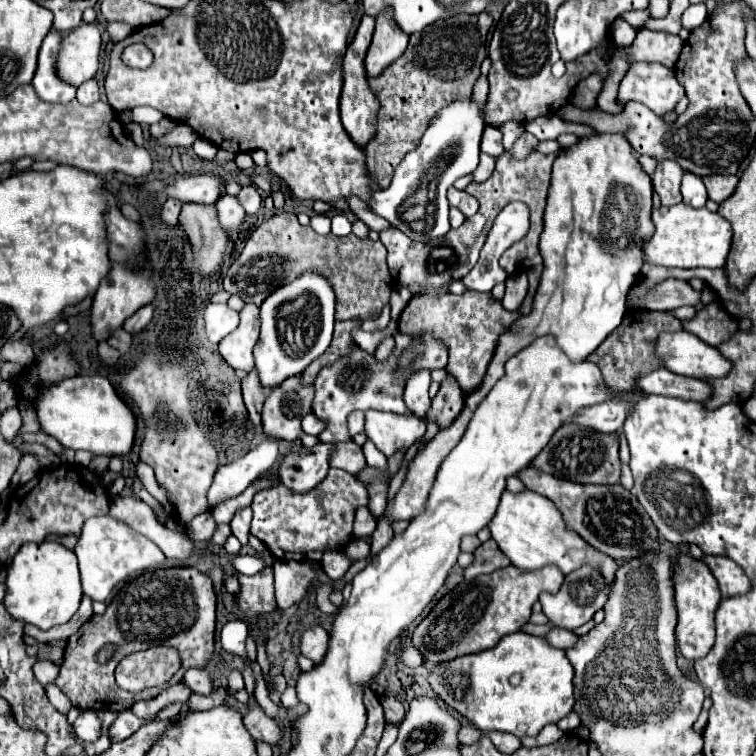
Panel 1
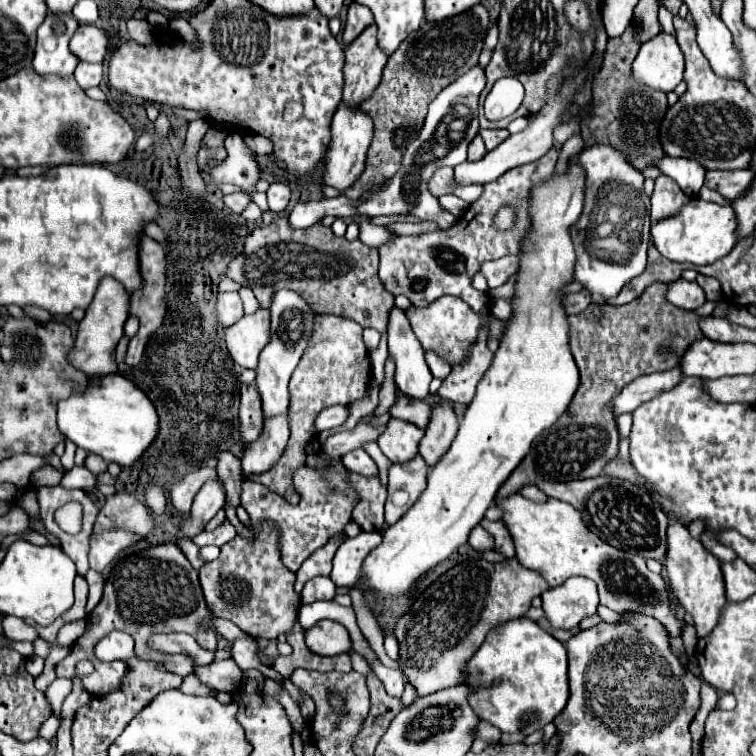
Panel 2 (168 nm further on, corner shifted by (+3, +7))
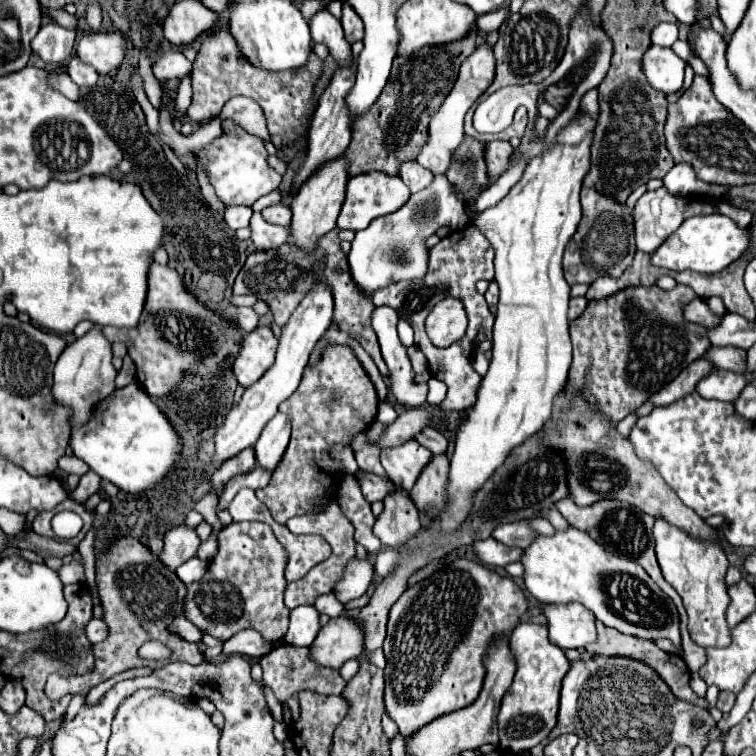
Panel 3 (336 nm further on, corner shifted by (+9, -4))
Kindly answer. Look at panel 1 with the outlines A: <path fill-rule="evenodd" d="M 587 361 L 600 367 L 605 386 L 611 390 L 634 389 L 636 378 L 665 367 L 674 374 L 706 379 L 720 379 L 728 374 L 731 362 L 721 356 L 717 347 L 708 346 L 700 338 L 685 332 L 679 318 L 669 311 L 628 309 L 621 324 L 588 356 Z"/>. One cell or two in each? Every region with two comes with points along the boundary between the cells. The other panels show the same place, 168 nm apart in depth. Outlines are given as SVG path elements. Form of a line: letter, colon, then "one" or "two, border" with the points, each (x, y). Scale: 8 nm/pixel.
A: two, border (682, 330), (663, 331), (655, 339), (653, 351), (663, 366)

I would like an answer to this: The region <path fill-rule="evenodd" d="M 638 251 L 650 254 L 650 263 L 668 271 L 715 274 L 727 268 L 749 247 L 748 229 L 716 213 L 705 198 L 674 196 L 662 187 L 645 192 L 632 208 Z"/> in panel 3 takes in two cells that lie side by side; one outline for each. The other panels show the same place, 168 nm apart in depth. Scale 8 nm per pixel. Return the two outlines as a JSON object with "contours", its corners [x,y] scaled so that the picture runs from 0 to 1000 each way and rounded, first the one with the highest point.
{"contours":[[[[880,247],[864,254],[853,254],[843,266],[840,274],[836,275],[836,279],[841,325],[844,332],[851,332],[856,336],[864,336],[910,288],[947,282],[946,275],[940,270],[934,269],[933,262],[892,259]]],[[[950,282],[915,286],[860,336],[860,348],[884,358],[911,357],[927,362],[946,362],[975,345],[987,333],[991,323],[989,303],[978,302],[963,286]]]]}

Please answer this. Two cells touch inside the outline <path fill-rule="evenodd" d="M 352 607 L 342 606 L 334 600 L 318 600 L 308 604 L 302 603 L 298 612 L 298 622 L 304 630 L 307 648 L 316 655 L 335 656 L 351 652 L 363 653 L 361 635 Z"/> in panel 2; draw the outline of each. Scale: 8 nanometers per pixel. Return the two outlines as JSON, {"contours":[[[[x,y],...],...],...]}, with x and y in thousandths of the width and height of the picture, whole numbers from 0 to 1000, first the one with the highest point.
{"contours":[[[[421,794],[407,799],[399,798],[393,819],[402,836],[430,819],[452,824],[464,841],[467,860],[472,864],[480,864],[480,856],[478,856],[480,837],[475,833],[470,816],[466,803],[454,803],[442,794]]],[[[430,819],[402,836],[406,857],[418,866],[443,868],[464,862],[464,841],[452,824]]]]}

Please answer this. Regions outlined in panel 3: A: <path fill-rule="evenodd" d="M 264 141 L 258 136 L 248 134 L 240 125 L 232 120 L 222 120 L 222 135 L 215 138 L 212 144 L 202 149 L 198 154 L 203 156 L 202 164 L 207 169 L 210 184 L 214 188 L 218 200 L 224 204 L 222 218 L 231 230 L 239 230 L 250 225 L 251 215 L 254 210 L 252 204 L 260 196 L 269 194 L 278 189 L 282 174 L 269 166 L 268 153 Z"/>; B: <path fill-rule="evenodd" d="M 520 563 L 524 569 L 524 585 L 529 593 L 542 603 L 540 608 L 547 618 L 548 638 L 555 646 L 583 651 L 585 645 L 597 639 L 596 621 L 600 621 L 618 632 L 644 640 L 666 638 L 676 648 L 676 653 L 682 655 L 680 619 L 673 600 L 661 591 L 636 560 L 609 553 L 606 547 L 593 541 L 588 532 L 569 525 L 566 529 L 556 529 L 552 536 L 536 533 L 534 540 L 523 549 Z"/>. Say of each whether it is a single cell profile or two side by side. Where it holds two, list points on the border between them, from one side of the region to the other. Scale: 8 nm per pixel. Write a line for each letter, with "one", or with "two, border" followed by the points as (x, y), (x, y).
A: two, border (224, 205), (242, 204), (251, 207)
B: two, border (542, 604), (579, 601), (594, 615), (596, 620)

